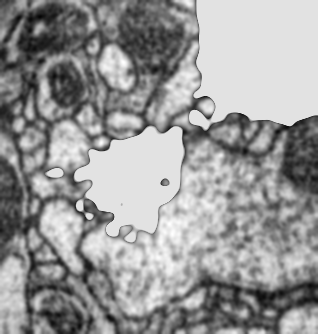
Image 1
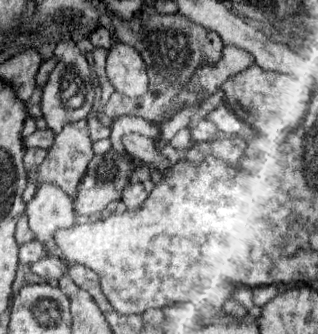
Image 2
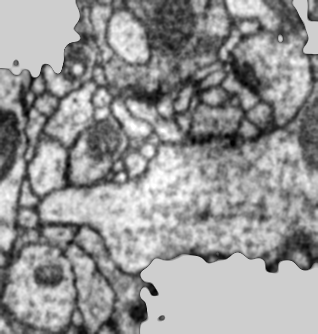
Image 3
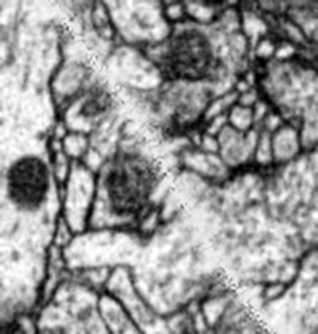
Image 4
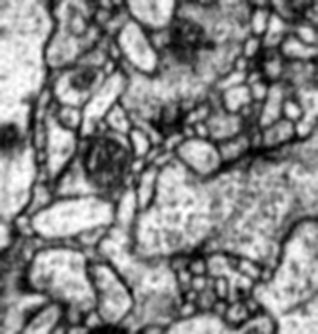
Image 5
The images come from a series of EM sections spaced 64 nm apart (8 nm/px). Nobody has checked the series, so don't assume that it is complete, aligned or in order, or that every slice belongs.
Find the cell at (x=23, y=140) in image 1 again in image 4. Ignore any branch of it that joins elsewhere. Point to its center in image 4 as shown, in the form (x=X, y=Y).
(x=76, y=145)

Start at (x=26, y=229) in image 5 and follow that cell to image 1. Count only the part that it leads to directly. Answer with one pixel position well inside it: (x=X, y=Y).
(x=46, y=255)

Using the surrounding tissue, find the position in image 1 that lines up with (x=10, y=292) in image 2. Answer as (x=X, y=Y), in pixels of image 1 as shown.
(x=25, y=293)

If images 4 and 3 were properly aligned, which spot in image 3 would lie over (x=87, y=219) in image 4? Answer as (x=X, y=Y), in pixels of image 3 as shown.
(x=55, y=178)

